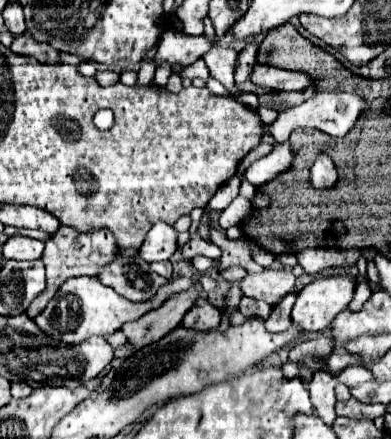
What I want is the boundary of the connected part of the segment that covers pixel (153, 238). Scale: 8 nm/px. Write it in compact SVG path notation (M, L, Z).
M155 222L153 228L147 232L143 246L139 248L141 258L147 262L169 260L177 250L177 236L179 232L171 224Z

